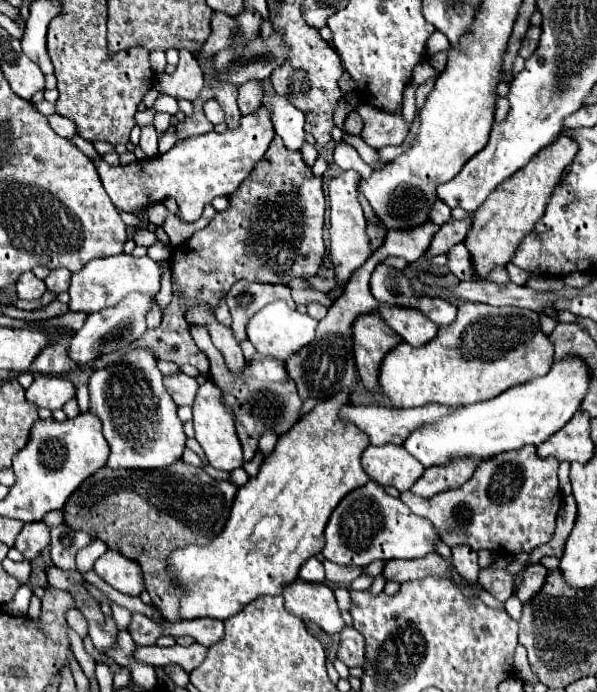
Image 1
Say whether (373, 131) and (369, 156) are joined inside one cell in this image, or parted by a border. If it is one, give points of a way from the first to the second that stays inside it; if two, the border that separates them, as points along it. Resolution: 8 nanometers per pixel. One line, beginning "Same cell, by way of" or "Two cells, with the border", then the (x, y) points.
Two cells, with the border (360, 136), (361, 139), (363, 139), (363, 141), (367, 143), (369, 147), (378, 150)

